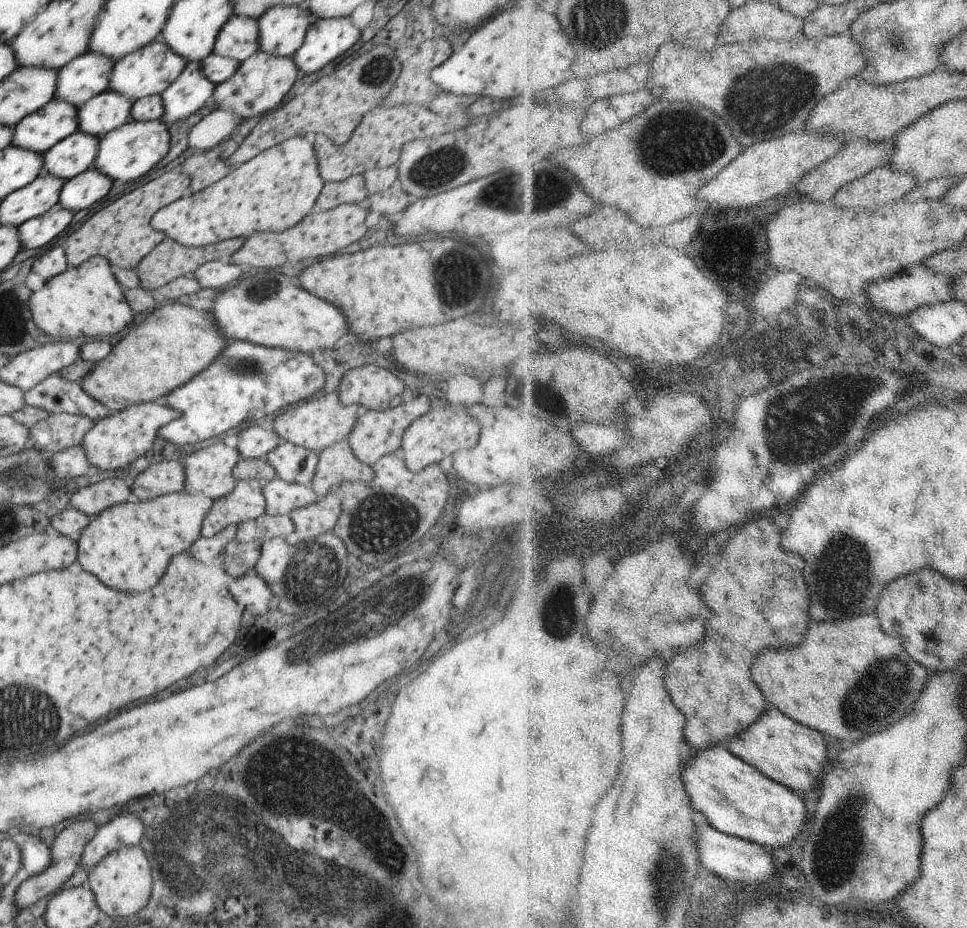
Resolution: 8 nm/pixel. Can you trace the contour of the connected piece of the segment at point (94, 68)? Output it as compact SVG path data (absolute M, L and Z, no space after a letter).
M86 51L84 54L77 56L73 61L68 62L68 64L65 64L58 70L55 98L69 102L79 109L81 106L84 106L90 98L109 88L114 65L115 62L112 59L100 53L95 53L94 51Z

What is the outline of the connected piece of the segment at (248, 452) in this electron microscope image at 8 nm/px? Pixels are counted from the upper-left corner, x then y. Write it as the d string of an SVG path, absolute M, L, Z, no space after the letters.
M252 426L240 431L237 439L237 449L242 459L266 459L267 454L280 444L278 433L268 426Z

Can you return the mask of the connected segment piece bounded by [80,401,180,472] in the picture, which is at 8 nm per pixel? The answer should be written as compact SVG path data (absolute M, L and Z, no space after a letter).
M162 401L132 405L127 409L111 412L110 415L94 422L93 427L84 435L80 446L84 449L89 464L105 472L112 472L144 456L158 437L157 432L179 416L178 411L167 407Z

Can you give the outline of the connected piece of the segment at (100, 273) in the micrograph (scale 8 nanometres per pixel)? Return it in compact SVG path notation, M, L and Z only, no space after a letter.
M98 255L90 257L78 268L70 268L64 274L50 278L42 292L28 298L28 308L32 306L32 320L37 328L64 341L78 336L103 340L122 332L132 322L135 312L126 302L124 288L116 280L111 267L106 258Z

